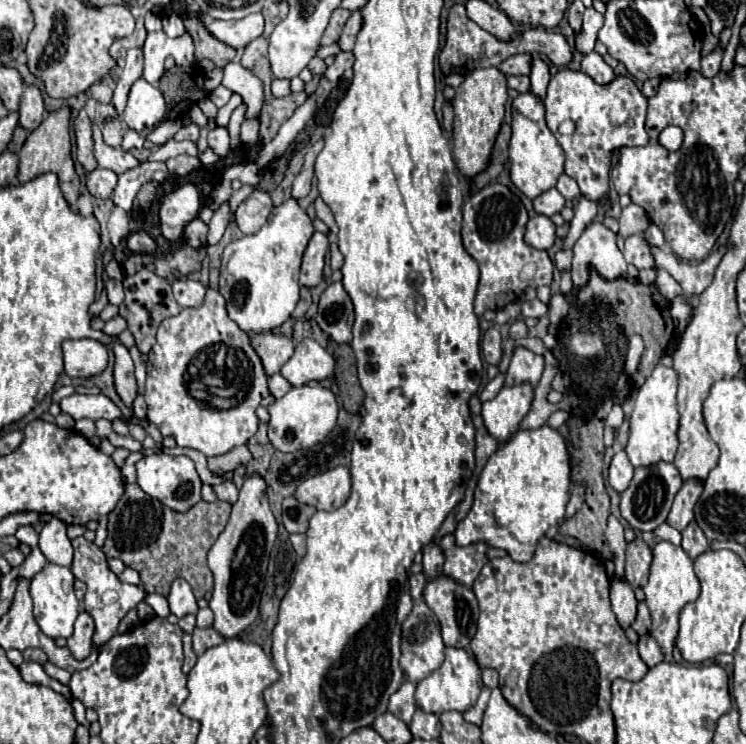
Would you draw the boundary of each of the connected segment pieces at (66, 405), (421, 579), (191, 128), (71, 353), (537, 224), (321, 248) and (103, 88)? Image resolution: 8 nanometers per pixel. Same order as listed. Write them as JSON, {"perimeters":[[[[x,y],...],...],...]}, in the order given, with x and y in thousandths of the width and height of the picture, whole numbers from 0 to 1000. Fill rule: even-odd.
{"perimeters":[[[[98,530],[92,535],[82,538],[82,551],[98,559],[101,565],[106,562],[119,562],[119,565],[157,565],[162,562],[162,551],[141,532],[117,532],[117,530]]],[[[554,772],[551,777],[548,777],[548,782],[551,782],[551,801],[559,806],[559,804],[564,804],[567,801],[567,790],[570,790],[570,772]]],[[[261,164],[245,169],[237,180],[235,180],[235,188],[259,188],[264,191],[267,188],[267,169]]],[[[87,457],[87,503],[98,508],[122,508],[143,492],[143,468],[130,457]]],[[[714,290],[706,298],[706,312],[704,312],[704,325],[714,333],[736,336],[744,328],[744,301],[733,290]]],[[[422,312],[406,344],[401,382],[409,387],[422,387],[433,376],[433,347],[441,333],[441,320],[433,312]]],[[[133,108],[130,113],[125,113],[122,118],[119,118],[119,126],[127,132],[127,134],[133,134],[133,137],[141,137],[141,140],[146,140],[149,137],[149,124],[151,124],[151,113],[141,113],[143,108]]]]}

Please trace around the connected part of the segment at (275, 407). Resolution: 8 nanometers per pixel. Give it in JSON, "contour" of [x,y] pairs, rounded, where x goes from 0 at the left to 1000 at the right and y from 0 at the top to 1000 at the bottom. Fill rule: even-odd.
{"contour":[[[401,519],[390,522],[379,535],[369,538],[361,548],[361,591],[377,608],[398,608],[403,602],[417,602],[433,594],[436,586],[452,570],[454,538],[438,519]]]}

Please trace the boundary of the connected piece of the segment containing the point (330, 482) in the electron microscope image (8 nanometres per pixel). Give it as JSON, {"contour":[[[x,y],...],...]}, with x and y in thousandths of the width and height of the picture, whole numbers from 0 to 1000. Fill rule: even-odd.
{"contour":[[[452,626],[433,637],[406,645],[398,656],[395,669],[406,677],[422,680],[425,685],[452,685],[471,664],[471,640],[465,626]]]}

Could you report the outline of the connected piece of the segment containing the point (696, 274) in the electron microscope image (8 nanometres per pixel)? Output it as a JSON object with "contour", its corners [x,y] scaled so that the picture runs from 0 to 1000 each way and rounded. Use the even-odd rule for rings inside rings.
{"contour":[[[976,328],[965,331],[953,339],[945,349],[940,349],[937,355],[916,352],[910,347],[905,347],[902,341],[894,341],[878,331],[875,331],[875,344],[878,344],[881,360],[891,360],[913,382],[918,395],[940,395],[953,382],[956,366],[958,366],[958,360],[961,360],[961,355],[966,351],[975,333]]]}

